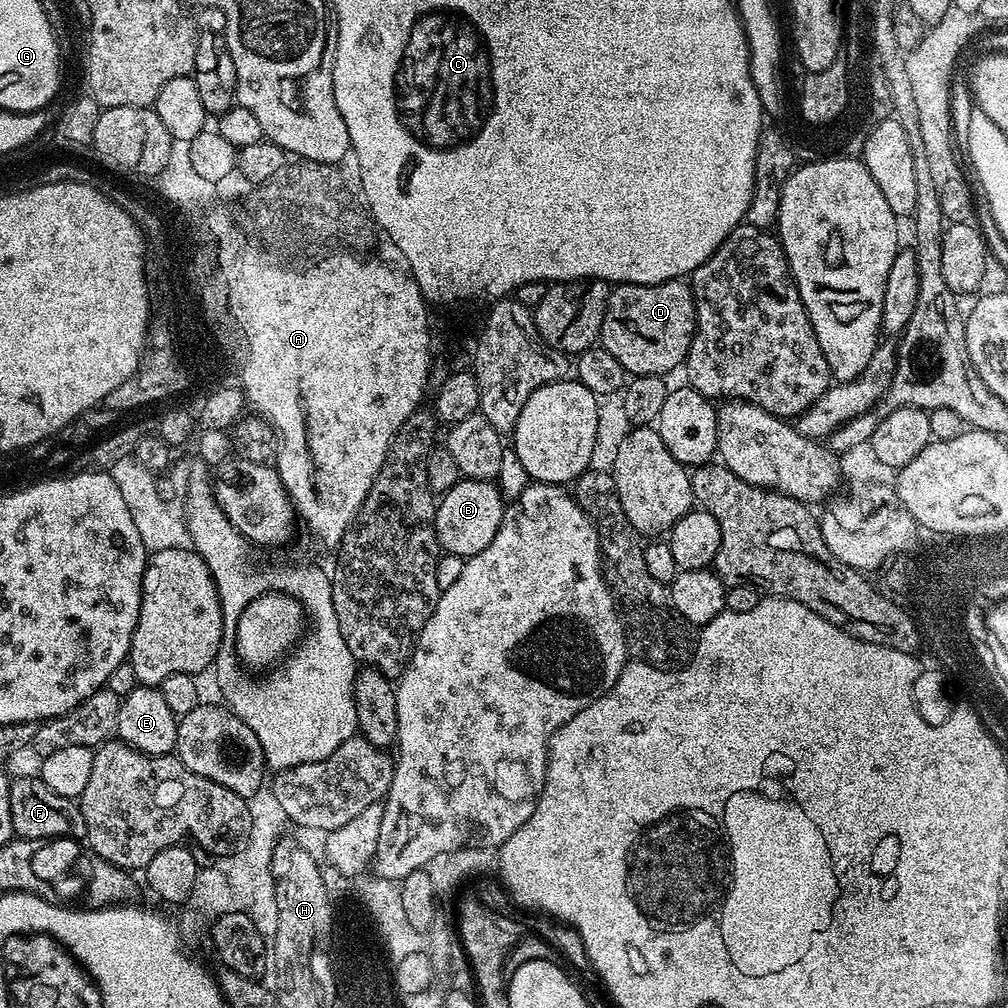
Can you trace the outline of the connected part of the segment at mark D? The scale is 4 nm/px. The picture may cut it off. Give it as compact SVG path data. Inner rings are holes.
M683 279L661 284L617 284L608 293L599 343L632 376L664 376L688 359L696 333L696 297Z

